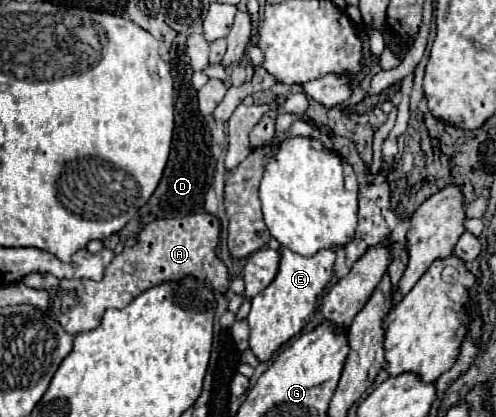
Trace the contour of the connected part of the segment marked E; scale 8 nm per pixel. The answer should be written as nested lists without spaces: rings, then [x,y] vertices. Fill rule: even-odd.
[[[282,247],[280,255],[282,259],[278,275],[262,293],[252,299],[252,309],[248,315],[250,351],[258,357],[258,361],[268,361],[276,349],[280,349],[286,341],[300,333],[302,327],[314,317],[318,297],[322,295],[326,283],[332,279],[332,267],[336,261],[334,251],[302,257]]]

